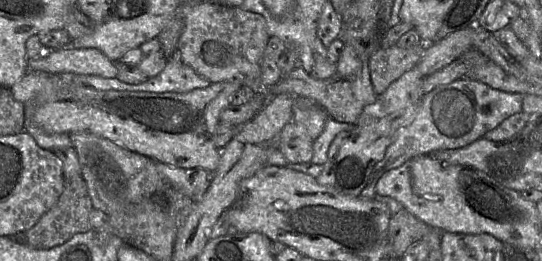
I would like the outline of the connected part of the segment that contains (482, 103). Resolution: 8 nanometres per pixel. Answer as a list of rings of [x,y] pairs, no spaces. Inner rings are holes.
[[[467,77],[436,87],[422,97],[414,120],[396,131],[384,157],[370,173],[360,196],[376,199],[375,186],[378,179],[385,172],[401,166],[416,156],[430,155],[439,150],[464,148],[482,138],[485,133],[496,128],[511,115],[522,112],[523,97],[522,94],[494,89]]]

